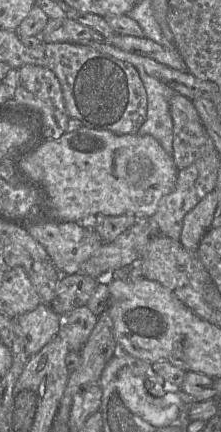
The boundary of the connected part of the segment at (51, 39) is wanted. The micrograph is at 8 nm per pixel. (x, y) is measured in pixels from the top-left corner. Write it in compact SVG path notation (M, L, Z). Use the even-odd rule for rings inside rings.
M68 17L50 19L40 35L44 43L77 43L89 45L89 41L106 42L95 30Z

